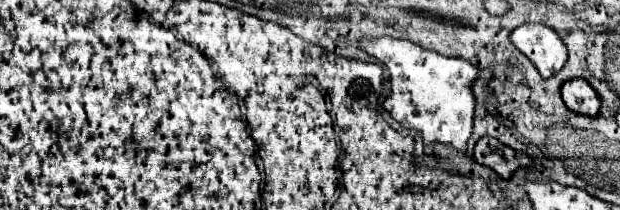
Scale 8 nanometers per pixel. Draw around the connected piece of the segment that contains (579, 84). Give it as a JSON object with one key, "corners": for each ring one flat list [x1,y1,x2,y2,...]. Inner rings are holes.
{"corners":[[583,78,567,80,561,88,561,94,563,94,563,102,567,104,567,108,577,114,595,118,601,110,599,94,595,90,591,90,589,82,585,82]]}

